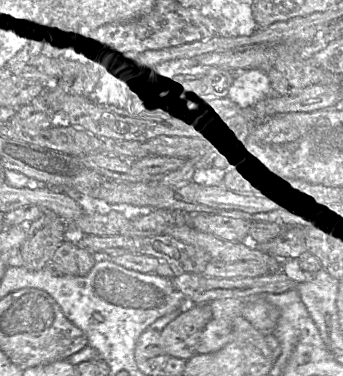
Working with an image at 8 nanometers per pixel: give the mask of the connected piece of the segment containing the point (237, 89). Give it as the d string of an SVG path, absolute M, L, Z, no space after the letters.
M249 69L235 70L235 73L235 79L229 89L227 99L235 104L238 111L252 107L260 101L273 95L270 79L266 71L260 69Z

